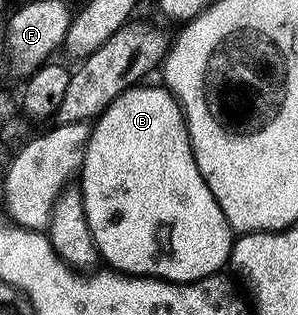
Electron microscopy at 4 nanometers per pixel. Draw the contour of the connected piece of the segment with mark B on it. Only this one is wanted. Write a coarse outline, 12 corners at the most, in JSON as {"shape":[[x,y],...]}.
{"shape":[[126,90],[81,167],[121,274],[220,273],[233,231],[179,102]]}

